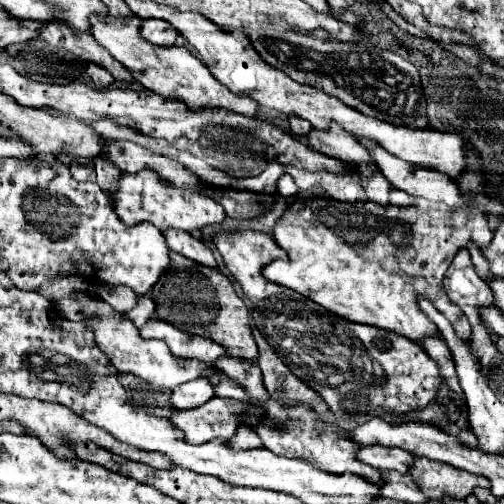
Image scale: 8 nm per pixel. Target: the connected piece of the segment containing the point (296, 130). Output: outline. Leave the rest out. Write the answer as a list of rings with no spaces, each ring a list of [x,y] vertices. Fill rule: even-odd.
[[[289,116],[289,126],[291,126],[291,132],[299,138],[305,138],[309,132],[309,122],[305,122],[303,118],[297,118],[297,116]]]

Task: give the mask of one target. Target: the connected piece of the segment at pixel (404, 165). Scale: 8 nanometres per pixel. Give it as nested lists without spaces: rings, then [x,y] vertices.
[[[361,138],[361,142],[367,146],[371,158],[377,162],[381,172],[393,182],[395,188],[405,190],[407,194],[413,194],[413,196],[423,196],[427,200],[445,202],[447,206],[463,204],[457,184],[451,180],[451,176],[399,160],[397,156],[389,154],[369,138]]]

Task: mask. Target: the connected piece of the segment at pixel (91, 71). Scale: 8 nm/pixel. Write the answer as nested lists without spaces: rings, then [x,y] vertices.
[[[89,64],[87,74],[89,74],[91,82],[93,82],[93,88],[99,88],[99,90],[103,90],[103,86],[109,86],[113,82],[113,76],[105,68],[101,68],[97,64]]]

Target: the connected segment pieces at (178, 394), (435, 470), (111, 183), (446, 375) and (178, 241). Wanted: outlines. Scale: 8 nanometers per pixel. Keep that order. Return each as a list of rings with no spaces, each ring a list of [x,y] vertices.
[[[197,378],[193,382],[185,382],[183,386],[175,388],[171,394],[171,404],[175,408],[197,408],[213,398],[213,388],[207,378]]]
[[[423,456],[413,458],[413,464],[409,466],[409,474],[413,476],[421,492],[427,498],[435,498],[435,500],[439,500],[443,492],[463,500],[475,488],[489,488],[489,482],[477,474],[457,470],[455,466]]]
[[[105,154],[95,156],[93,166],[95,166],[95,172],[97,172],[97,184],[101,186],[101,190],[105,190],[105,194],[109,194],[109,190],[117,190],[119,168],[113,162],[109,162]]]
[[[427,336],[421,340],[421,346],[427,350],[427,354],[441,366],[441,372],[443,372],[443,382],[447,382],[459,396],[463,396],[461,392],[461,386],[459,386],[459,380],[457,380],[457,374],[455,374],[455,364],[451,360],[451,354],[449,354],[449,348],[447,344],[439,338],[439,336]]]
[[[165,230],[163,232],[163,238],[167,242],[167,246],[177,252],[177,254],[183,254],[191,260],[197,260],[199,264],[203,266],[211,266],[215,268],[215,258],[211,254],[211,250],[197,238],[193,238],[191,234],[187,232],[181,232],[181,230]]]

